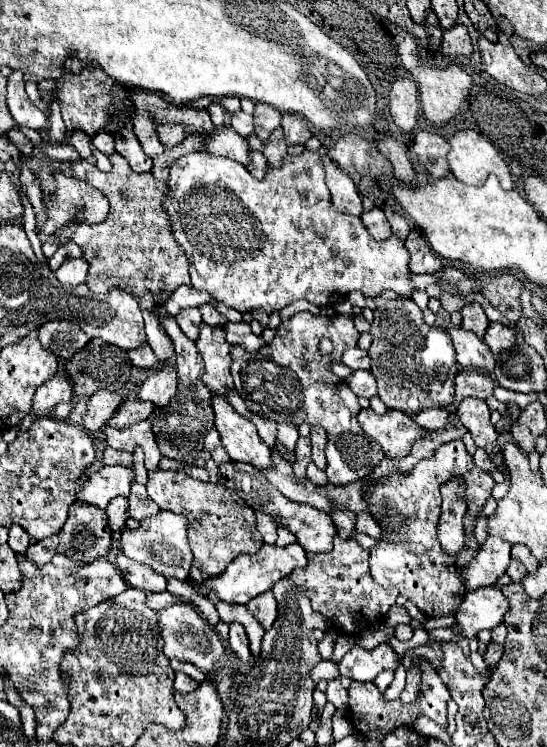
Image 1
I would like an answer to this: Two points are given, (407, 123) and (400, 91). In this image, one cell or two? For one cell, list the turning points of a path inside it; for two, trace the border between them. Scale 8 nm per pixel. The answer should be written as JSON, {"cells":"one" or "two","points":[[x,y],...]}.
{"cells":"one","points":[[402,107]]}

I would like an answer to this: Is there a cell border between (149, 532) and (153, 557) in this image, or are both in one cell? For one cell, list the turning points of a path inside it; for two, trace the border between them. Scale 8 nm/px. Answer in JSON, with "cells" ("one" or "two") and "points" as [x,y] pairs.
{"cells":"one","points":[[148,547]]}

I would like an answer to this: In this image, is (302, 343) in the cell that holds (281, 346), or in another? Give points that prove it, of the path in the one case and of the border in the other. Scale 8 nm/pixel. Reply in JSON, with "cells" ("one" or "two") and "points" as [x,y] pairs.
{"cells":"one","points":[[281,348]]}

